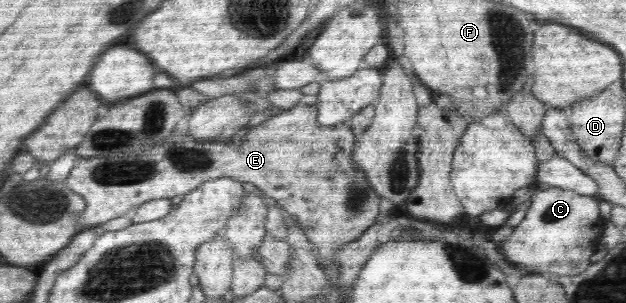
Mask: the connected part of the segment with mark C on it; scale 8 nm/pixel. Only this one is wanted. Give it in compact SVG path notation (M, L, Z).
M532 187L531 203L524 219L511 232L502 232L498 250L505 259L514 263L521 273L534 271L547 276L578 275L589 266L588 253L580 245L582 229L600 223L600 199L585 196L571 189Z

